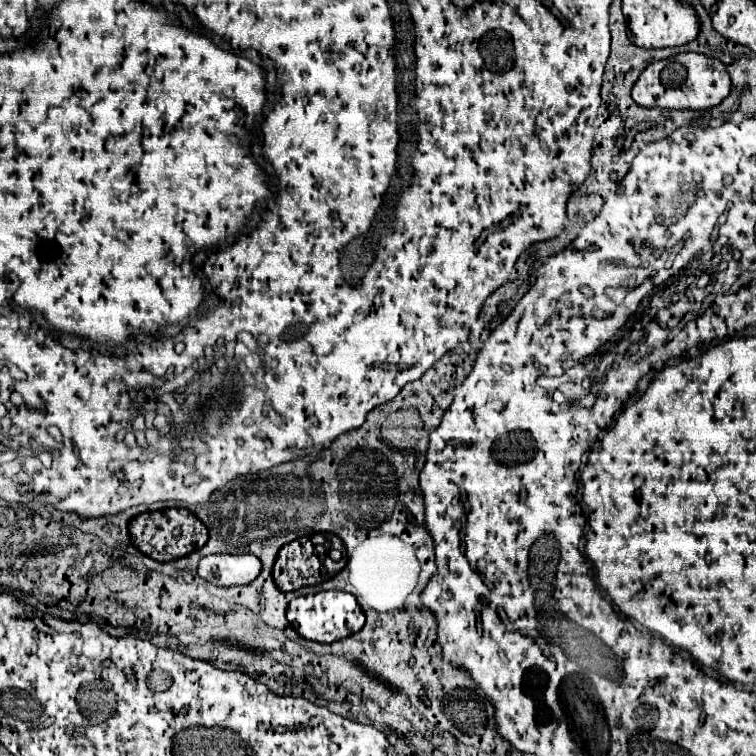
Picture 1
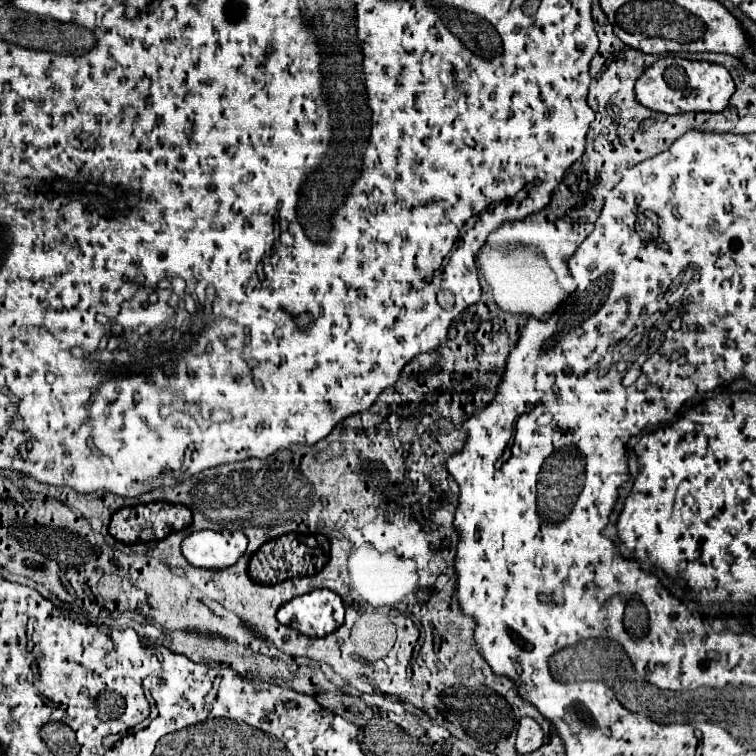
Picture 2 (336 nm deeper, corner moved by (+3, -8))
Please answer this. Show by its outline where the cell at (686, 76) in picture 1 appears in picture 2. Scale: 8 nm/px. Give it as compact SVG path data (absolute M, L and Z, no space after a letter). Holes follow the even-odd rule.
M660 58L636 82L636 100L656 112L722 112L734 94L734 80L730 72L712 62L692 62L684 58Z

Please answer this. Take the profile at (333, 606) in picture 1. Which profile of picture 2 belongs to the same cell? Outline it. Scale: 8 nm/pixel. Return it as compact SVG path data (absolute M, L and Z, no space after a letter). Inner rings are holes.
M314 590L286 602L278 610L278 622L292 624L304 636L328 636L344 624L344 602L332 590Z

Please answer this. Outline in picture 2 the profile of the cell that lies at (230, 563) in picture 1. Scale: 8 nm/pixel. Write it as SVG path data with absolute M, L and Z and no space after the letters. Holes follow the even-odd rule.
M192 532L182 542L182 554L184 558L196 566L206 570L222 570L234 566L246 552L246 536L242 532Z

